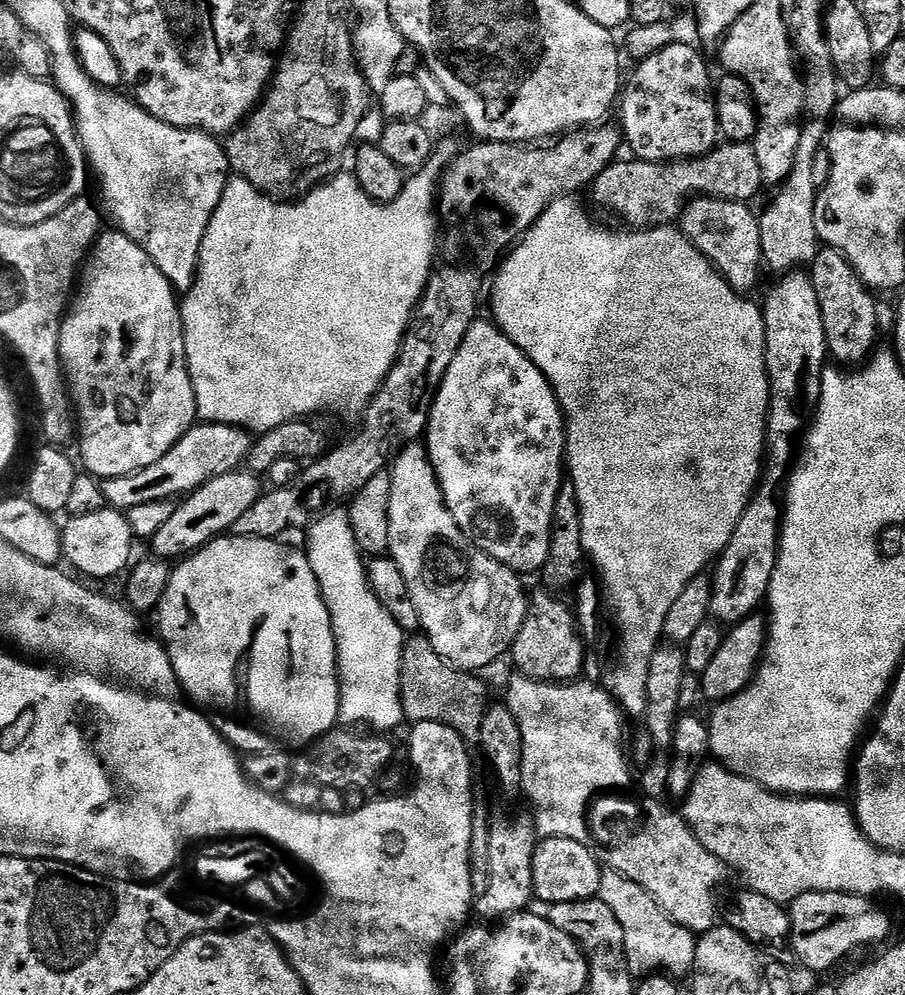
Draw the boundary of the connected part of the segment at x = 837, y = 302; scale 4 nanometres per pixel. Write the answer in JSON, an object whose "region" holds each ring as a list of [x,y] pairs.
{"region":[[[821,247],[810,265],[810,275],[814,290],[818,294],[831,359],[841,360],[844,364],[857,363],[856,365],[867,361],[877,347],[876,335],[880,332],[877,297],[860,280],[860,275],[848,261],[848,257],[841,254],[837,248]]]}

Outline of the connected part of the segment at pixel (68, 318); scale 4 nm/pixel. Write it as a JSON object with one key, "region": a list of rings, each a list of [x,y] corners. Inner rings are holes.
{"region":[[[119,230],[101,231],[92,245],[91,253],[82,268],[82,283],[71,301],[60,326],[60,362],[70,389],[70,399],[74,405],[75,415],[78,417],[78,440],[80,436],[80,456],[89,473],[97,478],[109,480],[115,476],[125,476],[131,472],[142,470],[146,466],[154,466],[162,454],[166,454],[177,444],[186,433],[197,423],[196,391],[190,378],[188,359],[186,358],[186,342],[184,341],[184,320],[180,316],[182,307],[178,293],[171,282],[162,274],[162,270],[125,232]]]}

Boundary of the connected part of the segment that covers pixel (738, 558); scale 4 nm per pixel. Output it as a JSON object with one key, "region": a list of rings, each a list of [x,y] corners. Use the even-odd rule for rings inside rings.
{"region":[[[763,490],[755,493],[748,509],[736,527],[736,533],[728,547],[715,561],[716,576],[712,583],[712,611],[721,625],[741,624],[747,616],[753,615],[756,608],[765,603],[768,587],[776,573],[776,563],[780,557],[780,534],[782,531],[782,504]]]}

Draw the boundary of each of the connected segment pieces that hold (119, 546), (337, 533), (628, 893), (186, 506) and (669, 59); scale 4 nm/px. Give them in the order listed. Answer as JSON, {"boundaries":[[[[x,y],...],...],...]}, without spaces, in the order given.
{"boundaries":[[[[104,509],[96,511],[94,514],[73,516],[64,524],[61,531],[61,540],[65,561],[69,561],[78,571],[92,578],[110,578],[121,574],[131,565],[134,555],[132,550],[136,537],[132,524],[129,522],[127,515],[119,509]]],[[[331,512],[321,515],[307,529],[306,555],[332,615],[336,663],[340,670],[340,720],[348,726],[369,724],[372,730],[396,728],[406,720],[404,703],[400,700],[400,667],[406,633],[372,592],[353,521],[340,512]]],[[[606,868],[601,871],[598,898],[614,911],[614,916],[623,928],[625,965],[632,975],[646,976],[660,971],[681,978],[693,971],[696,962],[695,933],[669,919],[644,888],[620,872]]],[[[249,470],[227,472],[206,482],[187,498],[181,499],[174,514],[170,514],[170,519],[162,525],[162,530],[151,536],[151,555],[161,560],[176,562],[191,556],[199,548],[205,548],[217,536],[231,533],[238,518],[260,499],[260,480],[261,477],[257,473]]],[[[688,42],[681,43],[679,48],[671,49],[667,53],[659,52],[654,54],[650,58],[639,61],[635,65],[636,73],[632,76],[632,81],[627,81],[626,87],[622,92],[622,108],[624,104],[624,124],[622,123],[622,134],[626,139],[626,144],[633,148],[635,155],[639,159],[646,160],[649,162],[679,162],[681,160],[687,160],[689,158],[703,158],[713,151],[712,148],[716,144],[716,136],[721,135],[720,121],[716,119],[716,98],[714,95],[714,76],[708,73],[708,64],[699,56],[698,53],[692,49],[693,45]]]]}

